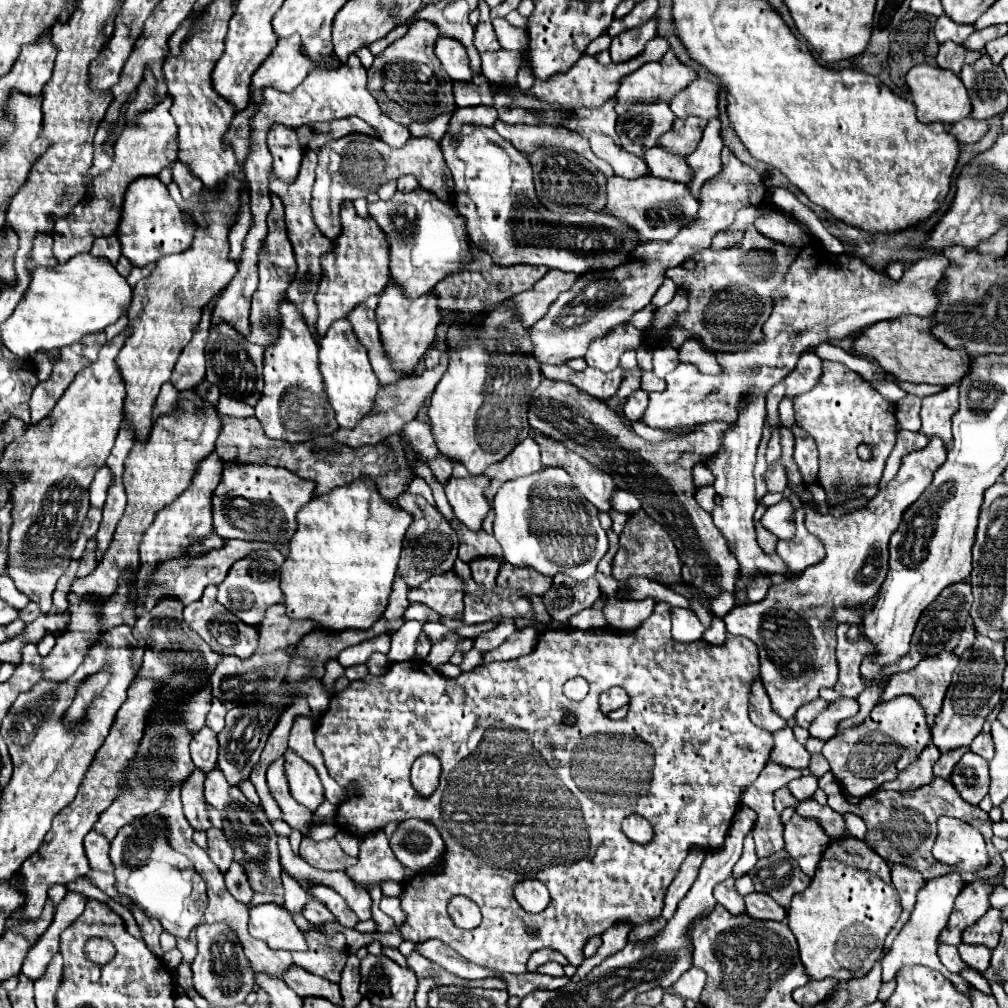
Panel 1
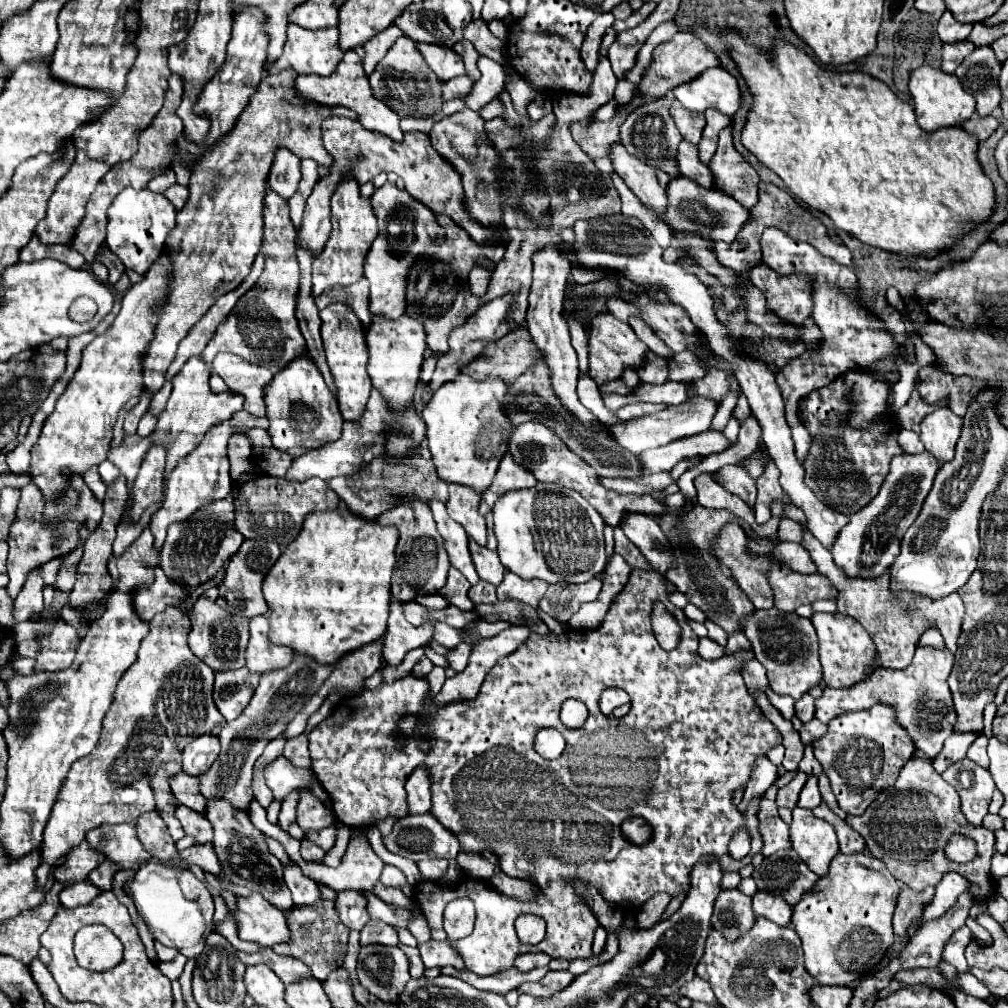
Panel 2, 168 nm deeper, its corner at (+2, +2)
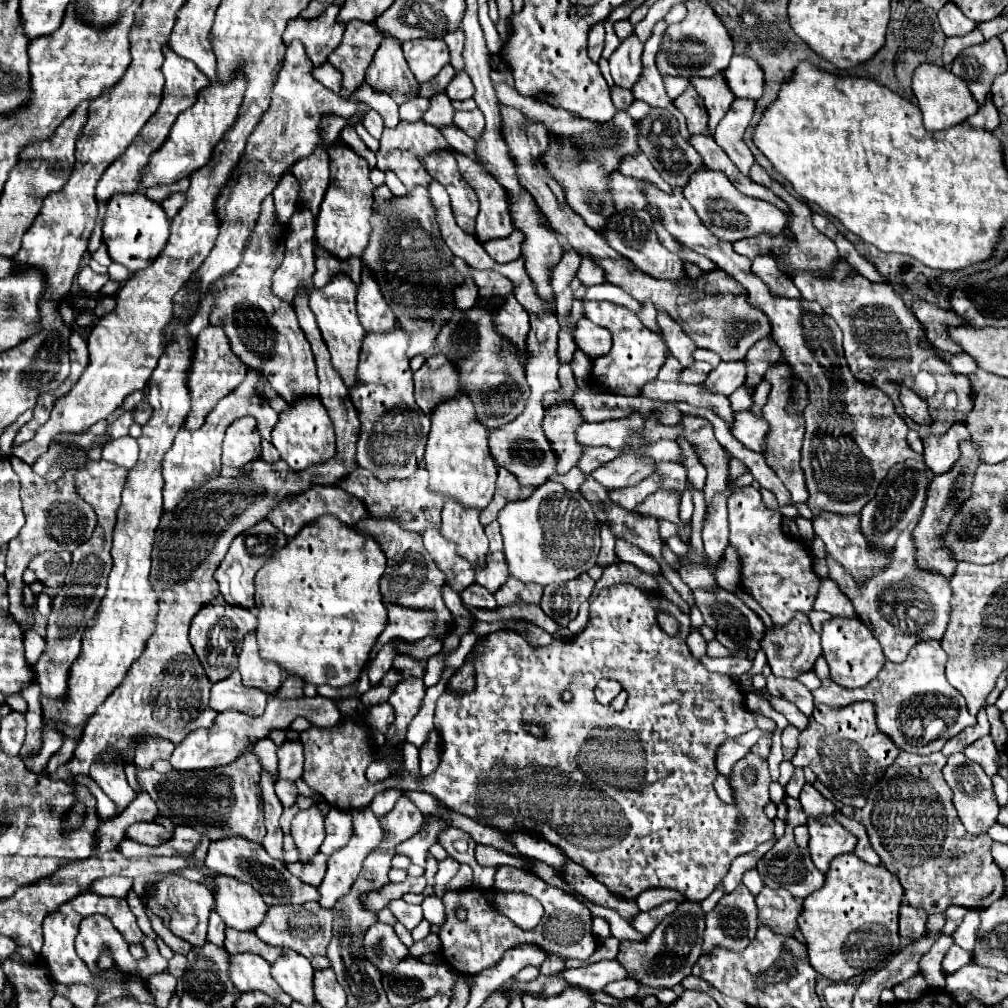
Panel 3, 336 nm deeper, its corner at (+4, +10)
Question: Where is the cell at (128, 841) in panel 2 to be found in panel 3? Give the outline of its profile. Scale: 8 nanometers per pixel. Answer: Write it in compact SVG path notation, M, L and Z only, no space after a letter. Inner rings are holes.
M136 822L126 830L126 838L146 844L146 846L160 846L172 836L170 830L154 824L154 822Z

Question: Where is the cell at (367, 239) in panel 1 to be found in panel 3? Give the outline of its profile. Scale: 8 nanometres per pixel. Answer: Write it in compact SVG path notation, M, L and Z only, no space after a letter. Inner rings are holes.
M336 144L330 150L330 186L320 204L318 220L316 220L316 244L328 250L332 256L346 262L352 256L362 256L364 248L370 240L370 216L374 204L374 184L370 182L370 168L344 144Z

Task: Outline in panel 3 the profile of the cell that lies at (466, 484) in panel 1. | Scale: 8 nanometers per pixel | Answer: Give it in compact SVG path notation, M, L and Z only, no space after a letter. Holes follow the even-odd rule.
M446 500L442 508L442 534L458 544L458 554L470 560L474 568L484 564L488 538L478 520L478 510L464 510L460 502Z

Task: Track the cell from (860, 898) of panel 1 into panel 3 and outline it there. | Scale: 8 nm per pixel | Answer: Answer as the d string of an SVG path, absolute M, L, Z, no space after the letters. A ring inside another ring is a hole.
M854 854L836 856L830 862L830 870L826 872L826 882L816 894L804 898L804 906L800 912L800 932L806 938L808 958L812 968L832 982L844 982L852 976L874 970L880 962L892 956L894 950L900 950L898 936L898 906L902 904L904 890L896 878L896 874L888 872L884 864L872 866L860 860Z

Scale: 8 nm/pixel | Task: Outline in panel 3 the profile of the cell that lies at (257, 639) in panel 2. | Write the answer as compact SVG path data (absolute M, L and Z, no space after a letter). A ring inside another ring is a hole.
M248 632L244 638L238 670L246 686L256 686L256 688L262 688L264 692L274 692L280 686L282 674L284 674L280 666L276 666L276 662L264 662L260 658L256 632Z

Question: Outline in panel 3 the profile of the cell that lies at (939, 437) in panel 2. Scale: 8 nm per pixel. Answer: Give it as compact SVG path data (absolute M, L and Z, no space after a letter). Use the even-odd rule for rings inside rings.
M964 424L950 426L950 430L946 434L942 434L940 438L928 436L924 440L924 462L928 464L928 468L934 474L948 472L952 468L952 464L960 456L958 442L968 438L968 436L970 436L970 432L968 432L968 428Z

